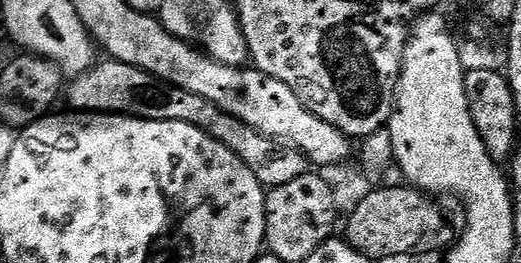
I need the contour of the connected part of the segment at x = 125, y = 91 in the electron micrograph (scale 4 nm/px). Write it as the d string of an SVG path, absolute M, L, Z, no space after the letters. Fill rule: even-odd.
M105 58L86 73L75 76L69 83L72 84L69 87L67 84L66 99L68 95L68 103L72 106L69 108L73 112L129 115L135 119L182 121L186 125L194 125L202 129L202 133L214 137L214 141L226 145L226 149L230 149L230 153L239 157L265 188L286 185L286 181L294 181L294 177L309 170L308 160L295 147L266 137L250 125L238 121L238 117L222 113L218 105L210 105L210 101L197 97L195 93L186 93L186 89L178 89L178 85L170 85L142 69L134 69L134 65Z

